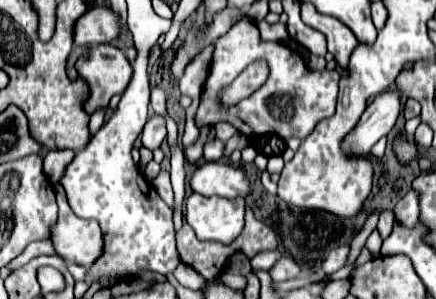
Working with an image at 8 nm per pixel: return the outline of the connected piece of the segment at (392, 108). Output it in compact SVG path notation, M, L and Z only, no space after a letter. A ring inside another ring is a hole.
M397 91L377 95L361 115L355 129L343 139L343 153L347 157L361 157L361 153L369 153L371 147L393 129L401 107L401 95Z

